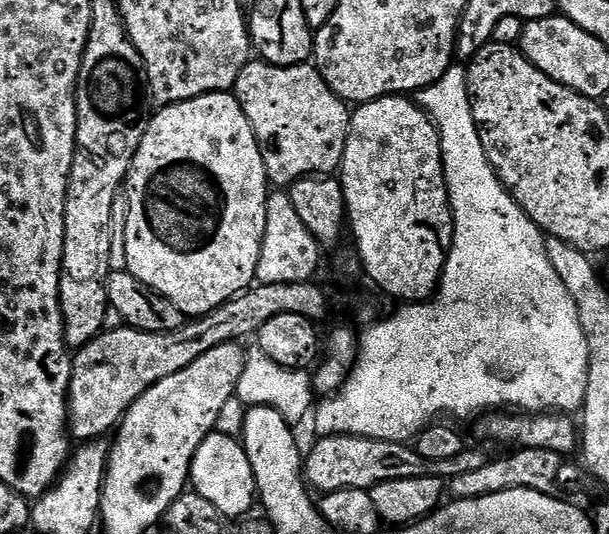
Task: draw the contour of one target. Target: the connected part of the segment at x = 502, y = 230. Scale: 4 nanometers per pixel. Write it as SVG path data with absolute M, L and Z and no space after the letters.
M451 64L444 72L444 76L440 76L440 80L417 91L416 101L429 114L431 122L437 126L438 135L442 141L442 167L446 173L446 192L450 195L450 211L454 214L454 236L448 247L446 267L442 270L442 280L438 283L437 291L433 296L420 302L399 305L400 308L395 314L388 315L386 319L383 317L367 325L363 329L366 331L361 331L358 361L355 362L350 375L346 377L346 383L342 385L342 389L337 394L319 401L313 411L312 421L314 420L314 426L319 430L317 433L322 436L355 434L361 438L409 443L427 426L441 419L438 418L441 414L455 414L458 418L470 418L473 414L480 413L481 410L489 411L491 408L509 408L511 411L525 412L530 416L547 412L570 416L573 415L573 410L574 413L581 411L582 405L586 402L590 357L588 356L588 340L584 340L584 328L580 328L580 312L576 308L576 300L572 300L572 292L564 288L564 280L556 276L556 268L552 268L548 260L546 238L542 231L518 207L518 201L502 185L484 152L484 144L480 140L480 132L476 128L476 120L472 116L472 104L466 91L466 66Z

